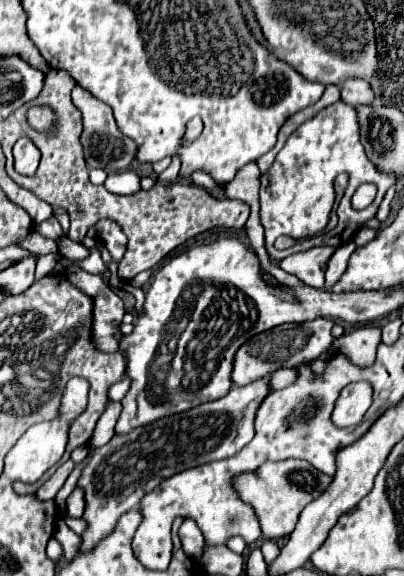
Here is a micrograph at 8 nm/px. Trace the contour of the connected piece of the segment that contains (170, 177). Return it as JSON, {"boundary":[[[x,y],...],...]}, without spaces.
{"boundary":[[[173,155],[171,165],[169,165],[161,175],[159,175],[159,181],[167,181],[167,183],[175,181],[175,179],[177,179],[177,175],[179,175],[179,167],[181,167],[181,161],[179,161],[179,157],[177,157],[177,155]]]}

